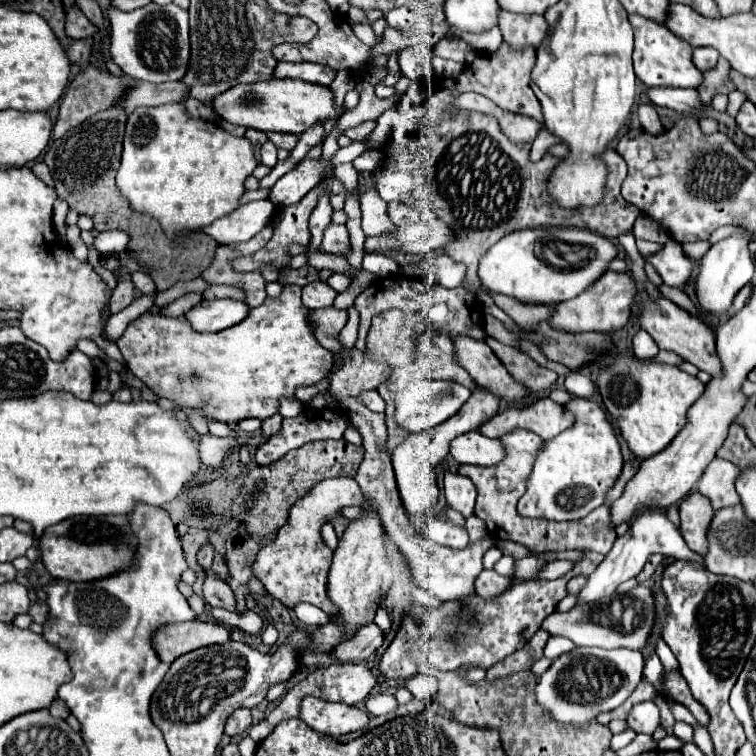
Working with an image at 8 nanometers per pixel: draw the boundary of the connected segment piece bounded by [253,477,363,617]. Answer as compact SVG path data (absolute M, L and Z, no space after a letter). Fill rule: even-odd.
M351 477L325 479L317 483L303 499L295 501L289 509L289 521L277 531L277 537L259 551L253 573L263 583L269 595L279 599L285 607L295 607L297 603L311 603L321 607L331 617L337 613L337 607L327 597L327 575L333 561L333 551L325 545L321 537L321 527L341 515L345 507L361 507L363 495L357 487L357 481Z

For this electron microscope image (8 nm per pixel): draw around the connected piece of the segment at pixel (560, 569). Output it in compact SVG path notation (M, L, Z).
M551 561L547 563L547 567L541 567L537 579L557 579L561 577L563 573L567 573L571 569L571 561Z

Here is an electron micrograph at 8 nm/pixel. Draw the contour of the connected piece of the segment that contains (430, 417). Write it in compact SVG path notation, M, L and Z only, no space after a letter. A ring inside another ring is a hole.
M417 381L407 385L403 391L397 393L397 409L395 421L411 433L429 431L429 427L437 427L451 415L455 415L461 405L469 399L471 391L455 381Z

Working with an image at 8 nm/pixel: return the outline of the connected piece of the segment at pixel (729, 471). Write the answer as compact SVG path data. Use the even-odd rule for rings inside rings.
M715 457L707 469L703 471L701 479L697 481L697 491L705 495L715 509L737 505L739 495L735 491L735 479L739 475L739 467L727 459Z

